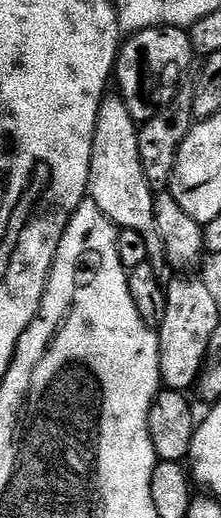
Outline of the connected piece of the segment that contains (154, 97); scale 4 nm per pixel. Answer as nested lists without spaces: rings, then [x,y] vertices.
[[[147,28],[131,33],[123,41],[116,57],[114,84],[118,94],[126,102],[126,110],[138,122],[154,119],[176,97],[184,71],[194,61],[192,43],[188,32],[182,28]]]

